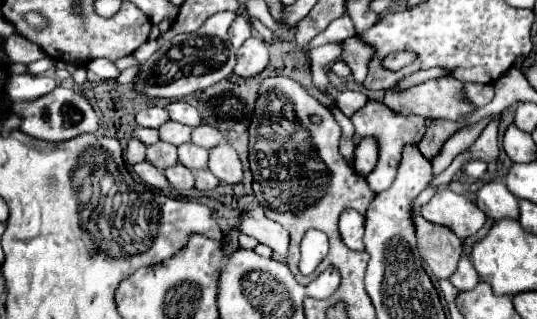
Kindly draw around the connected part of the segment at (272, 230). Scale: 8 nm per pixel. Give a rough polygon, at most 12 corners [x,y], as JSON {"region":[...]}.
{"region":[[247,217],[233,231],[249,233],[287,257],[289,233],[271,219]]}

